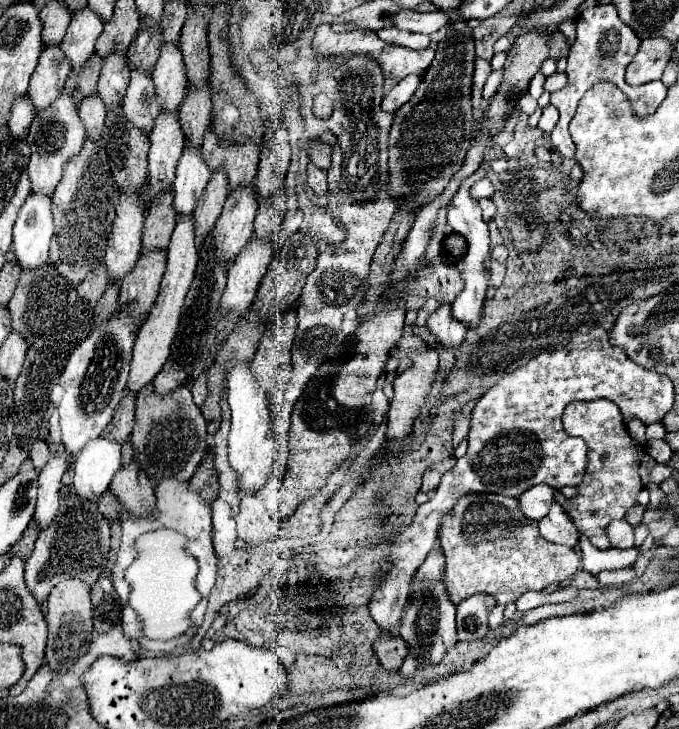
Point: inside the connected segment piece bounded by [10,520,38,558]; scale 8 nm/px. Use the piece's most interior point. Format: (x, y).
(23, 547)

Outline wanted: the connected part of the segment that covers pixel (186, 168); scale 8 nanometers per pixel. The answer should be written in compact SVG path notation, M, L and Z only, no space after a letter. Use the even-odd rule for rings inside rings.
M184 146L184 152L180 156L180 164L176 166L176 180L174 180L174 206L178 214L190 214L196 208L198 198L202 196L208 180L210 180L208 164L204 164L202 146L200 148L188 148Z

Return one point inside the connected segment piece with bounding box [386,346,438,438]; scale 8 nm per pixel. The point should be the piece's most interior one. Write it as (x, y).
(412, 386)

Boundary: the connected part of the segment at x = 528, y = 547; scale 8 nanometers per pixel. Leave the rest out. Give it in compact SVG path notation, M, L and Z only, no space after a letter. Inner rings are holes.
M464 494L442 518L440 546L446 556L446 584L454 604L460 604L460 600L474 594L488 594L504 606L508 602L516 602L524 592L544 590L550 584L560 584L580 568L580 558L574 548L544 540L538 532L538 522L522 516L516 498L500 494Z

